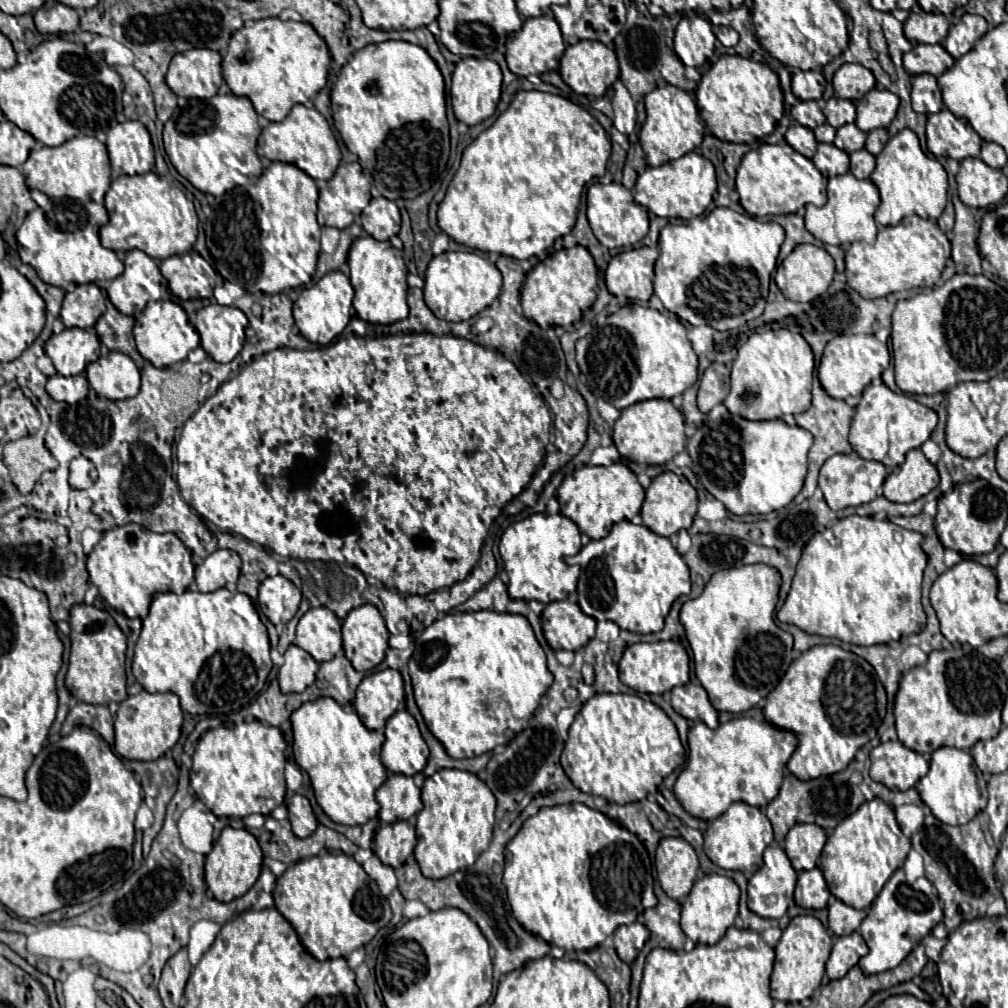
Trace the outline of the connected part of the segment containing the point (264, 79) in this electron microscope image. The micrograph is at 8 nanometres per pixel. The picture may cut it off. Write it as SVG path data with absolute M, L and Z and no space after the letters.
M269 17L245 23L239 31L233 33L227 55L223 57L223 79L235 95L249 97L259 115L263 115L269 121L283 121L293 105L307 103L313 95L317 95L325 87L329 67L331 67L329 47L325 39L309 23Z

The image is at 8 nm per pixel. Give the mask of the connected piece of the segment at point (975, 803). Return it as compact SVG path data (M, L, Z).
M941 747L931 755L929 773L919 779L915 789L919 791L923 803L939 821L947 825L965 825L987 805L977 783L979 771L975 767L975 761L971 759L971 753L955 747Z

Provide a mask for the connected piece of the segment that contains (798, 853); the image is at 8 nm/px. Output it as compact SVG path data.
M815 825L791 827L785 839L785 853L793 869L795 871L815 869L825 841L827 841L827 835L821 827L815 827Z

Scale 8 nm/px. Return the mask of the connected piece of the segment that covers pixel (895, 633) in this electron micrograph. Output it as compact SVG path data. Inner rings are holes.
M859 515L839 519L835 527L815 533L805 545L791 591L779 609L777 619L781 623L797 625L805 633L835 637L845 643L865 647L899 641L903 635L923 631L927 617L921 605L921 579L927 565L927 555L923 555L921 543L923 535L895 527L891 521L875 521Z

